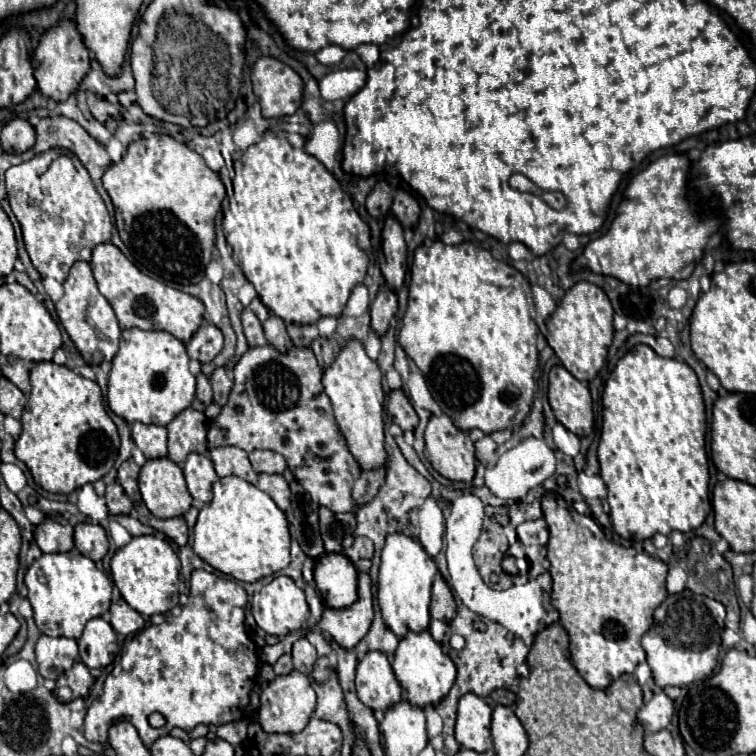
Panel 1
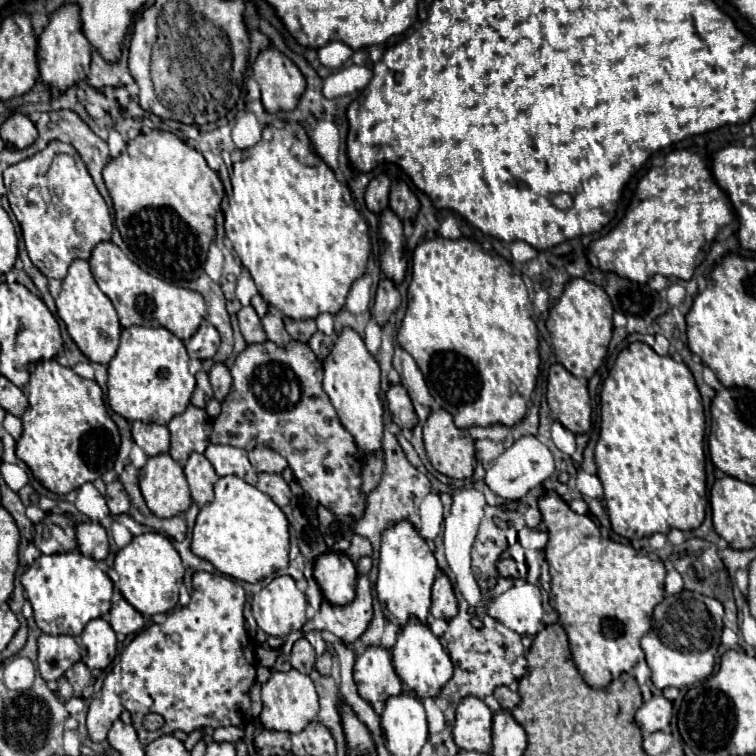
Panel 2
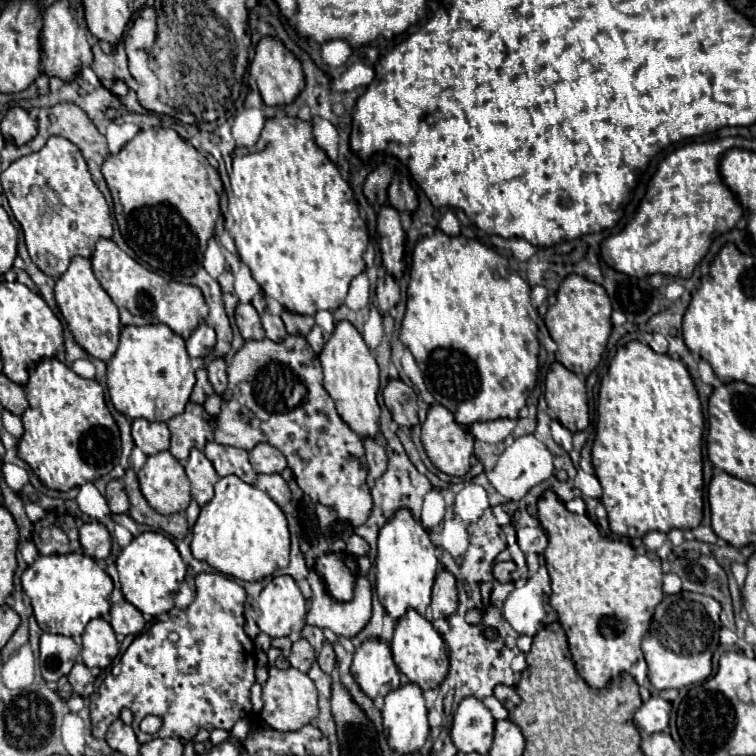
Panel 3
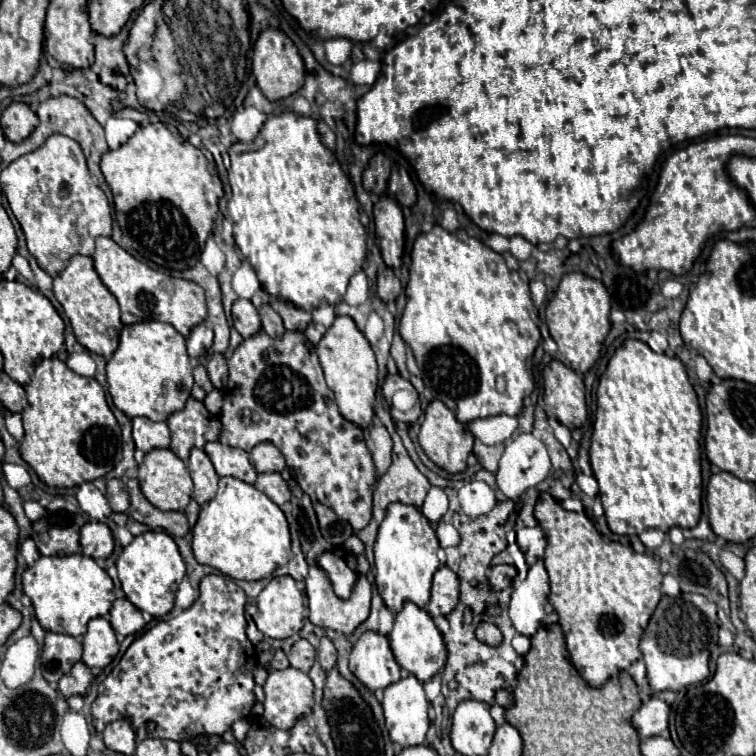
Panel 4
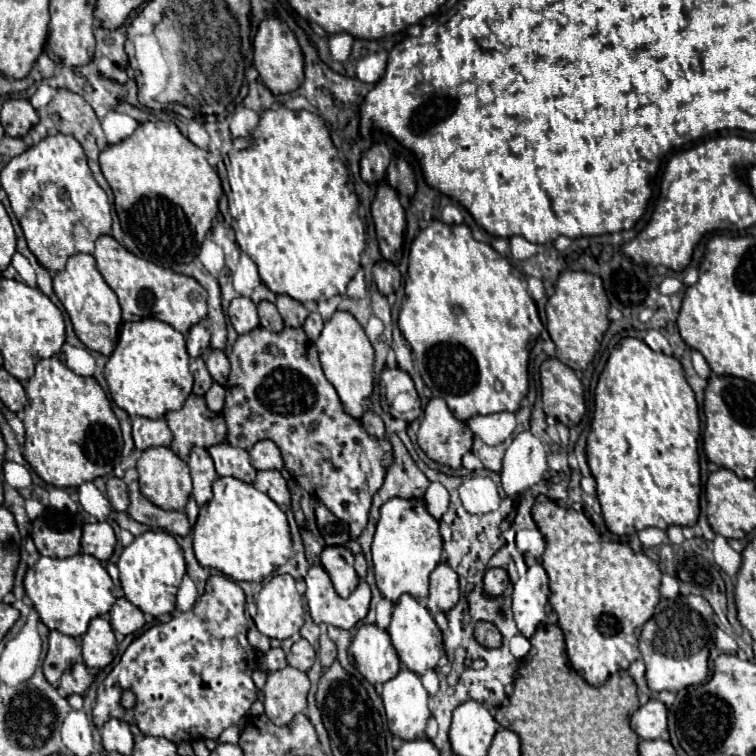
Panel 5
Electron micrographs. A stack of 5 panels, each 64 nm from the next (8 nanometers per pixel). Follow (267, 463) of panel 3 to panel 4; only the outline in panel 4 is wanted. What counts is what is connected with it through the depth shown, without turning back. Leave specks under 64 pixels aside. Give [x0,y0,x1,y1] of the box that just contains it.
[250,442,286,472]

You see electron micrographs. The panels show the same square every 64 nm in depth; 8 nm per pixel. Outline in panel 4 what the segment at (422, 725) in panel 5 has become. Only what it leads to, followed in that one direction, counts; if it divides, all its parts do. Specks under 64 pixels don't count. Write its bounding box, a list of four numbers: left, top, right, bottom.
[384,676,430,746]

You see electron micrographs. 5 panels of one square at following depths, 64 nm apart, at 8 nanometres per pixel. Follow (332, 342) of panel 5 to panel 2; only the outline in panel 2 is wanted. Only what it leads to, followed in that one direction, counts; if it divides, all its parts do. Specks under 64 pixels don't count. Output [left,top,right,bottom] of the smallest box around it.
[324,328,382,456]

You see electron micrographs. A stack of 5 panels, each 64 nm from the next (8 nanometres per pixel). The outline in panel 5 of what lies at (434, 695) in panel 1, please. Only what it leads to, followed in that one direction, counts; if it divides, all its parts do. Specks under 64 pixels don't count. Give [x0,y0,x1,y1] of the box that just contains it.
[388,594,444,676]

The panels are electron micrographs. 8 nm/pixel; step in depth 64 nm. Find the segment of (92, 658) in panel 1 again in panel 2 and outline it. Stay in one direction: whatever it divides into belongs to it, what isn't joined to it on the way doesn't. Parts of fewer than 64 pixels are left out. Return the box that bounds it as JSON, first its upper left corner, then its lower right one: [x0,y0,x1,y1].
[80,618,118,668]

